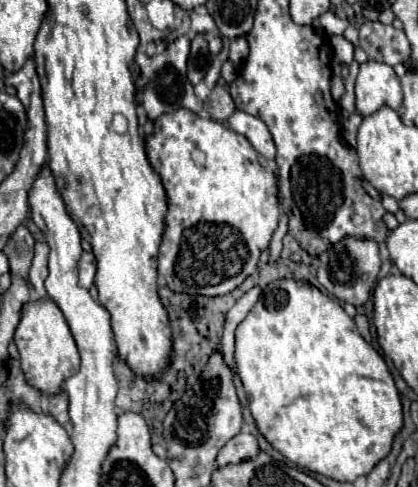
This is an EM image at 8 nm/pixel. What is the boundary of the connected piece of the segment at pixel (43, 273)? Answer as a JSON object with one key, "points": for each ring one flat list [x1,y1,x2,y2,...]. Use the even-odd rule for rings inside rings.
{"points":[[37,241,35,243,35,257,33,257,33,263,31,263,31,269,29,269,29,281,31,281,31,285,35,287,35,291,41,299,47,297,47,291,43,287,43,281,47,277,47,255,49,255,47,243]]}

